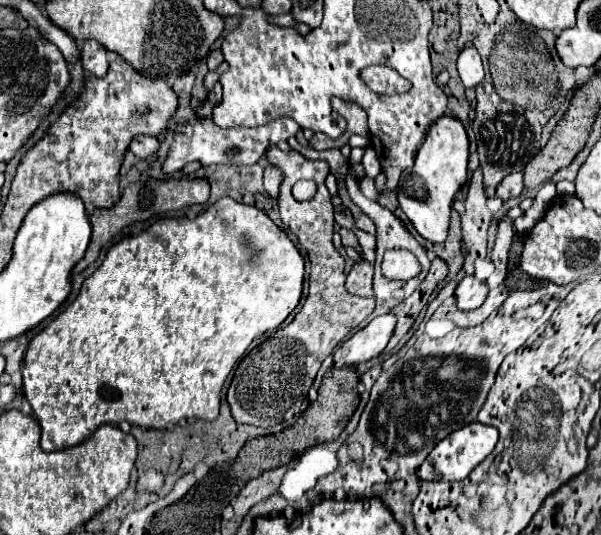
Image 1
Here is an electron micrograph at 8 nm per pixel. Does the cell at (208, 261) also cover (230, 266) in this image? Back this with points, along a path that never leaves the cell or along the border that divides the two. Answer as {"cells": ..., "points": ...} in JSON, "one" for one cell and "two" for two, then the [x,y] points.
{"cells":"one","points":[[219,259]]}

